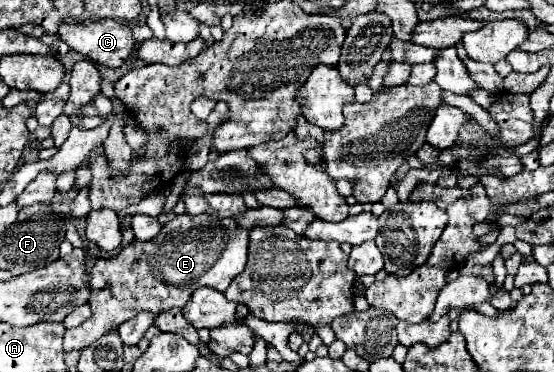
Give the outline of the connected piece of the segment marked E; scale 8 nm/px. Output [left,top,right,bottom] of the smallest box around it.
[65,214,249,352]

